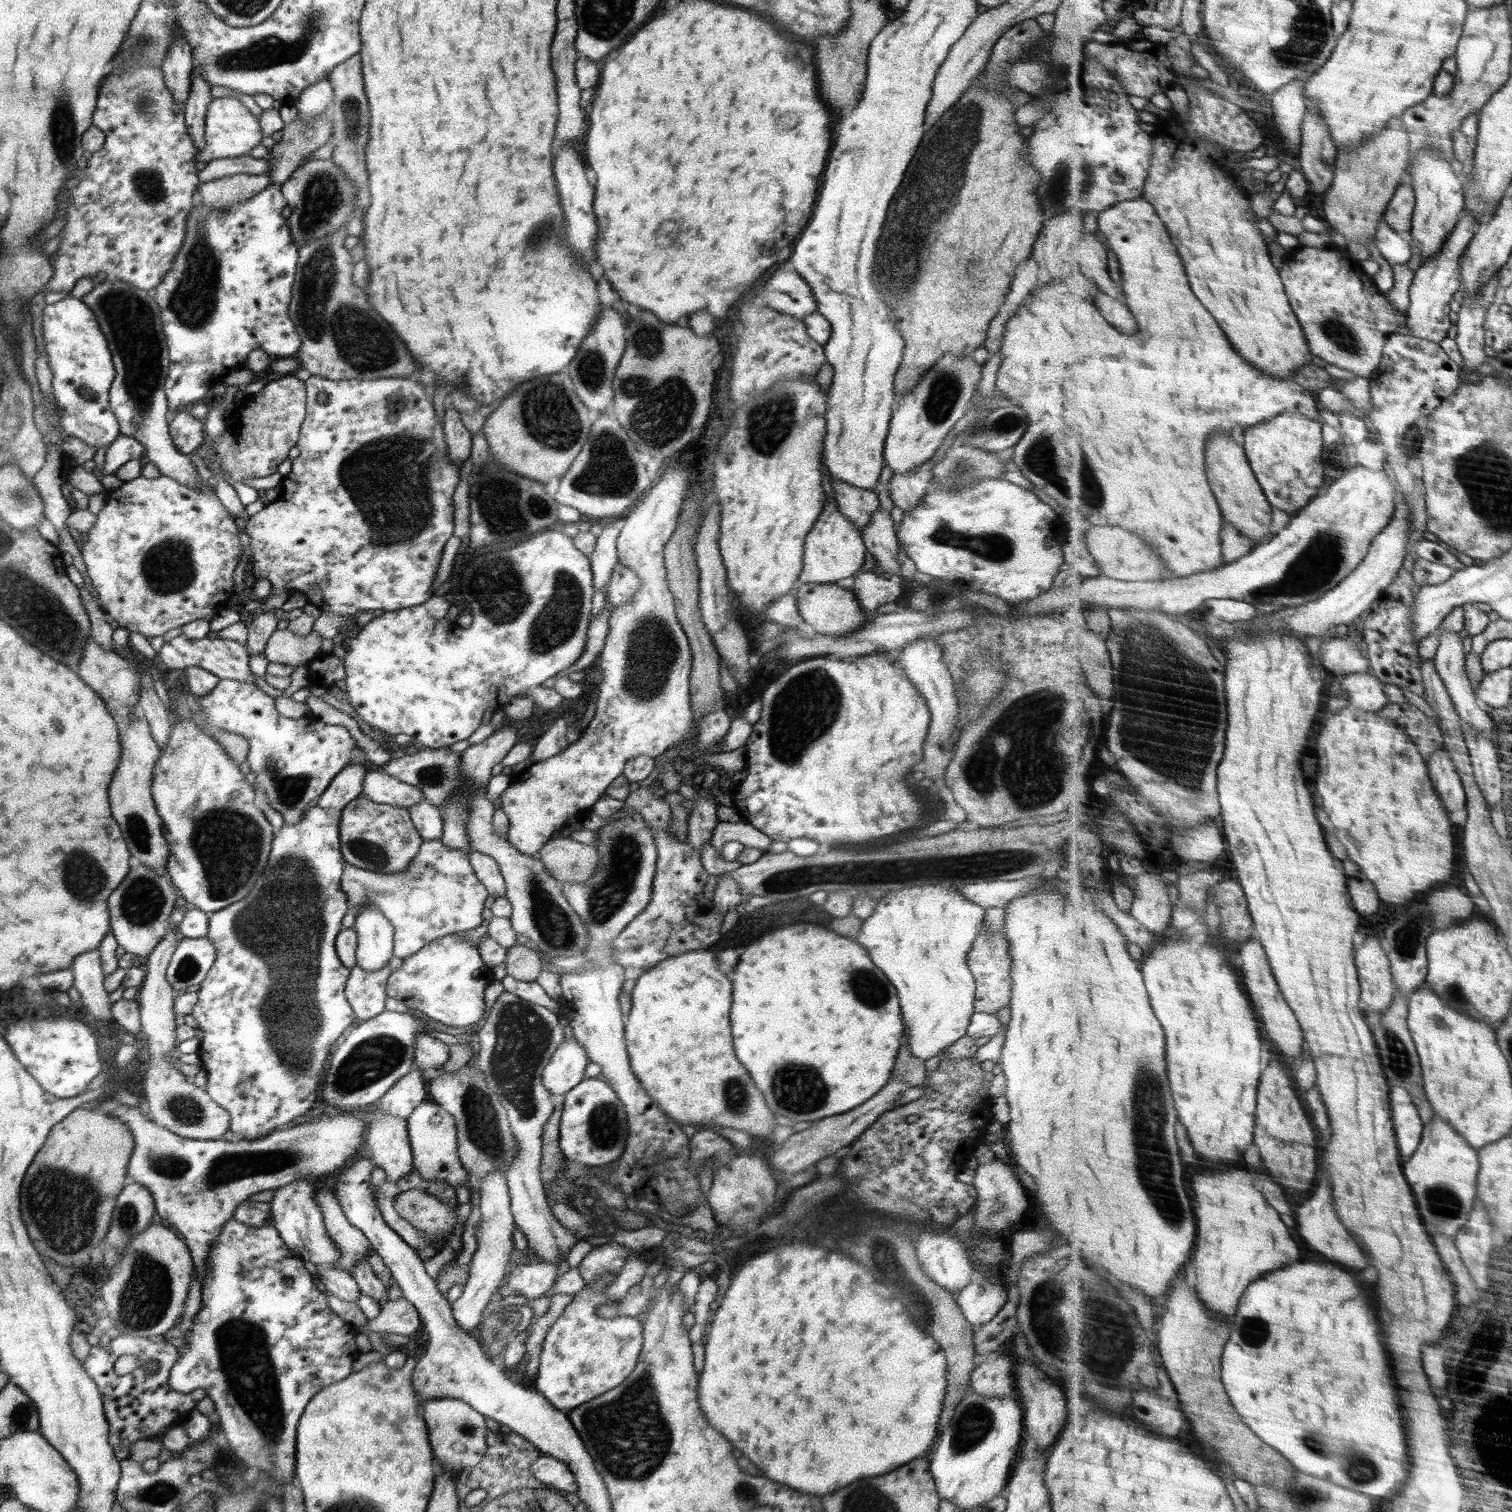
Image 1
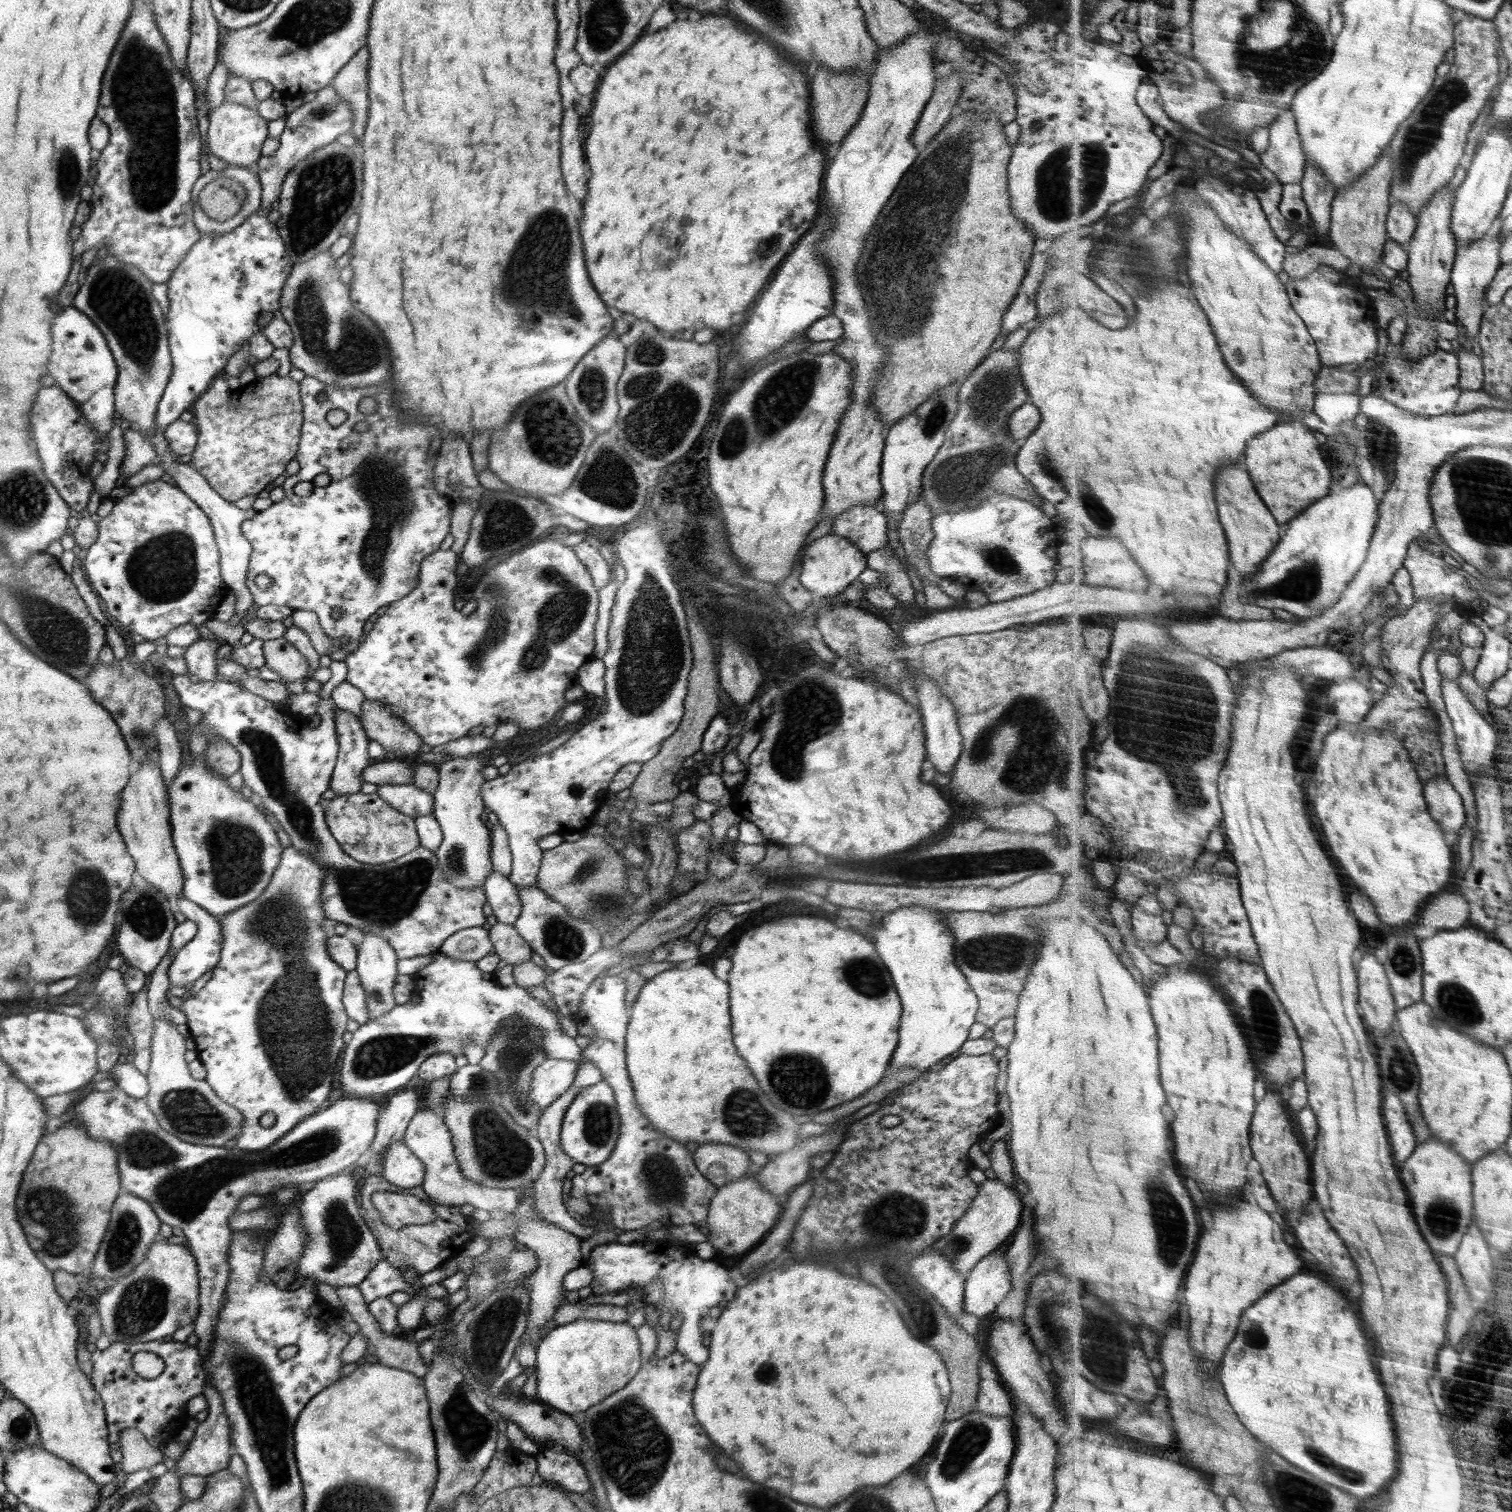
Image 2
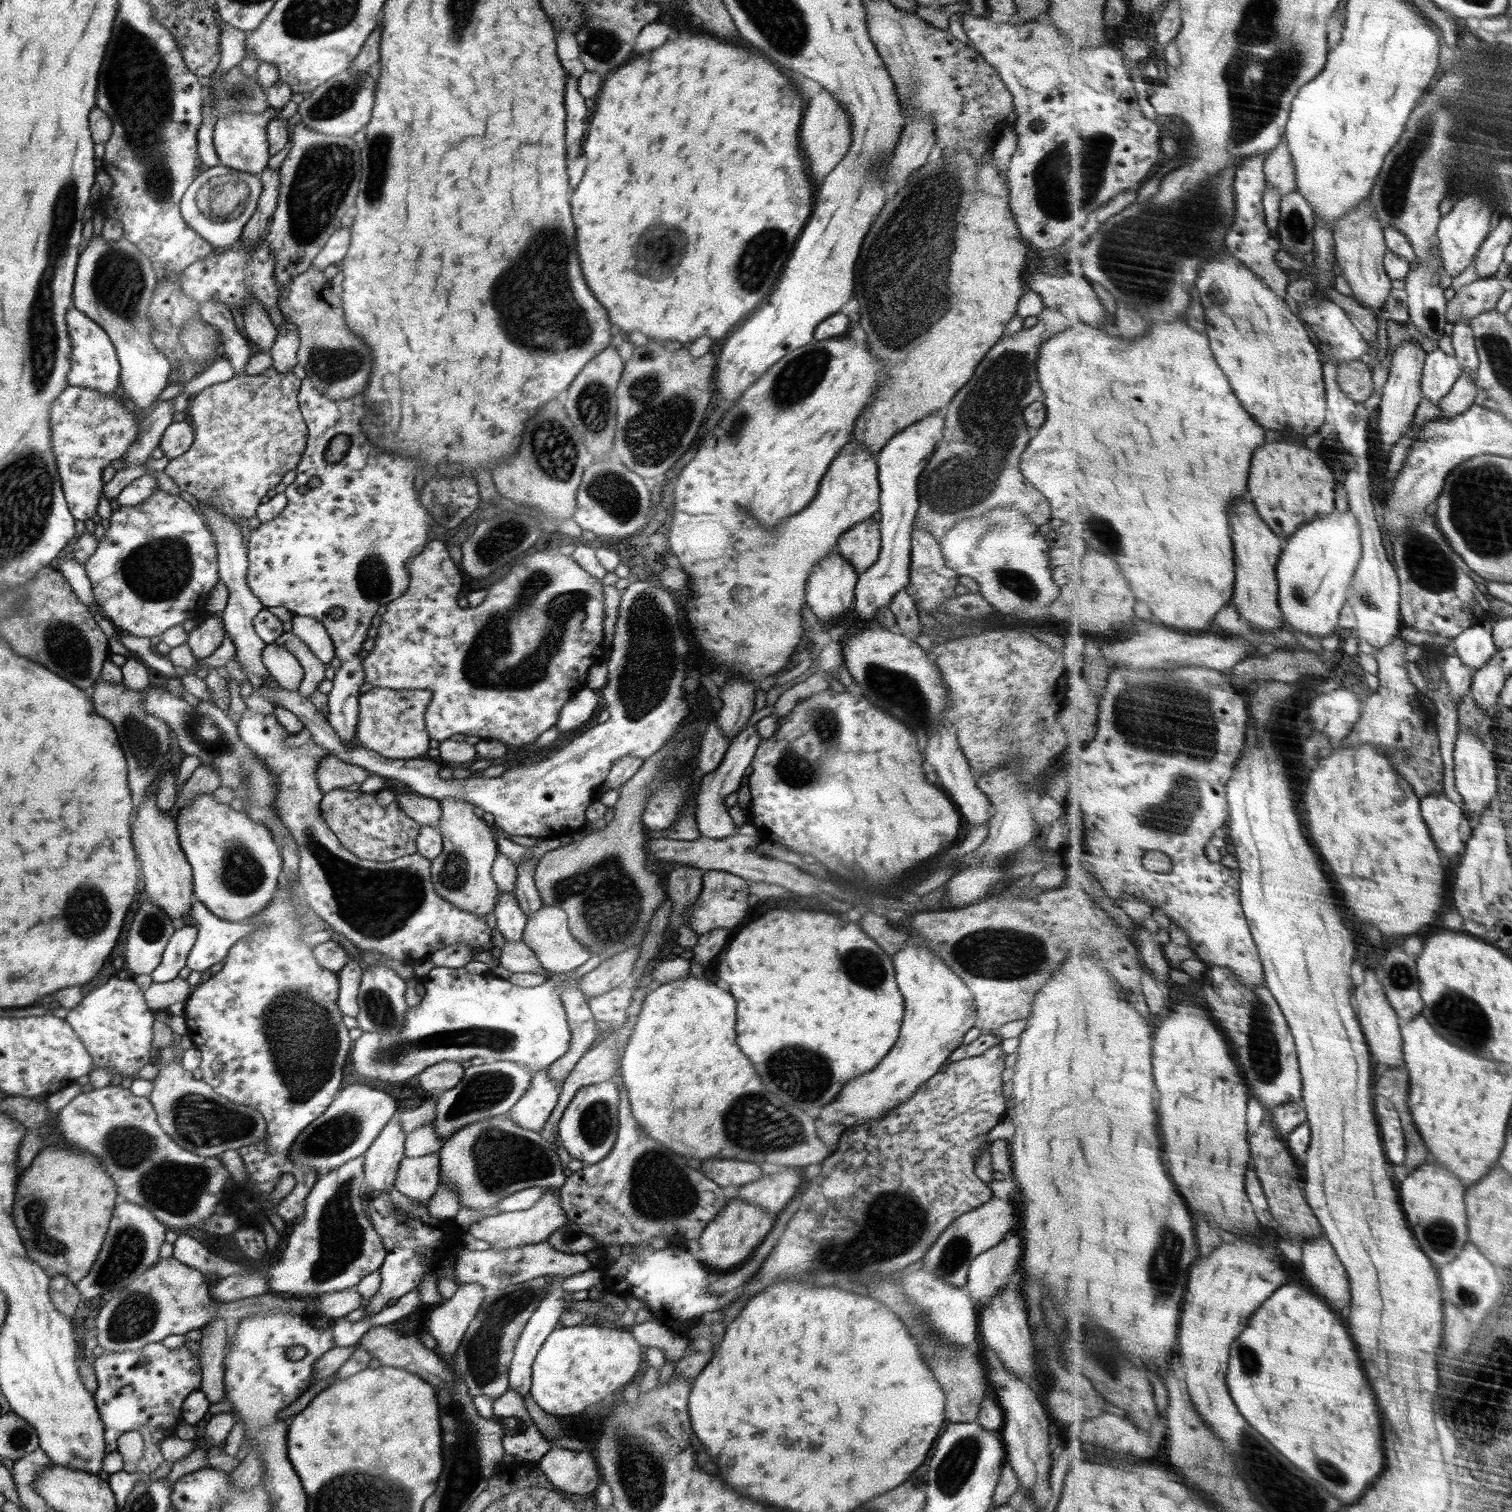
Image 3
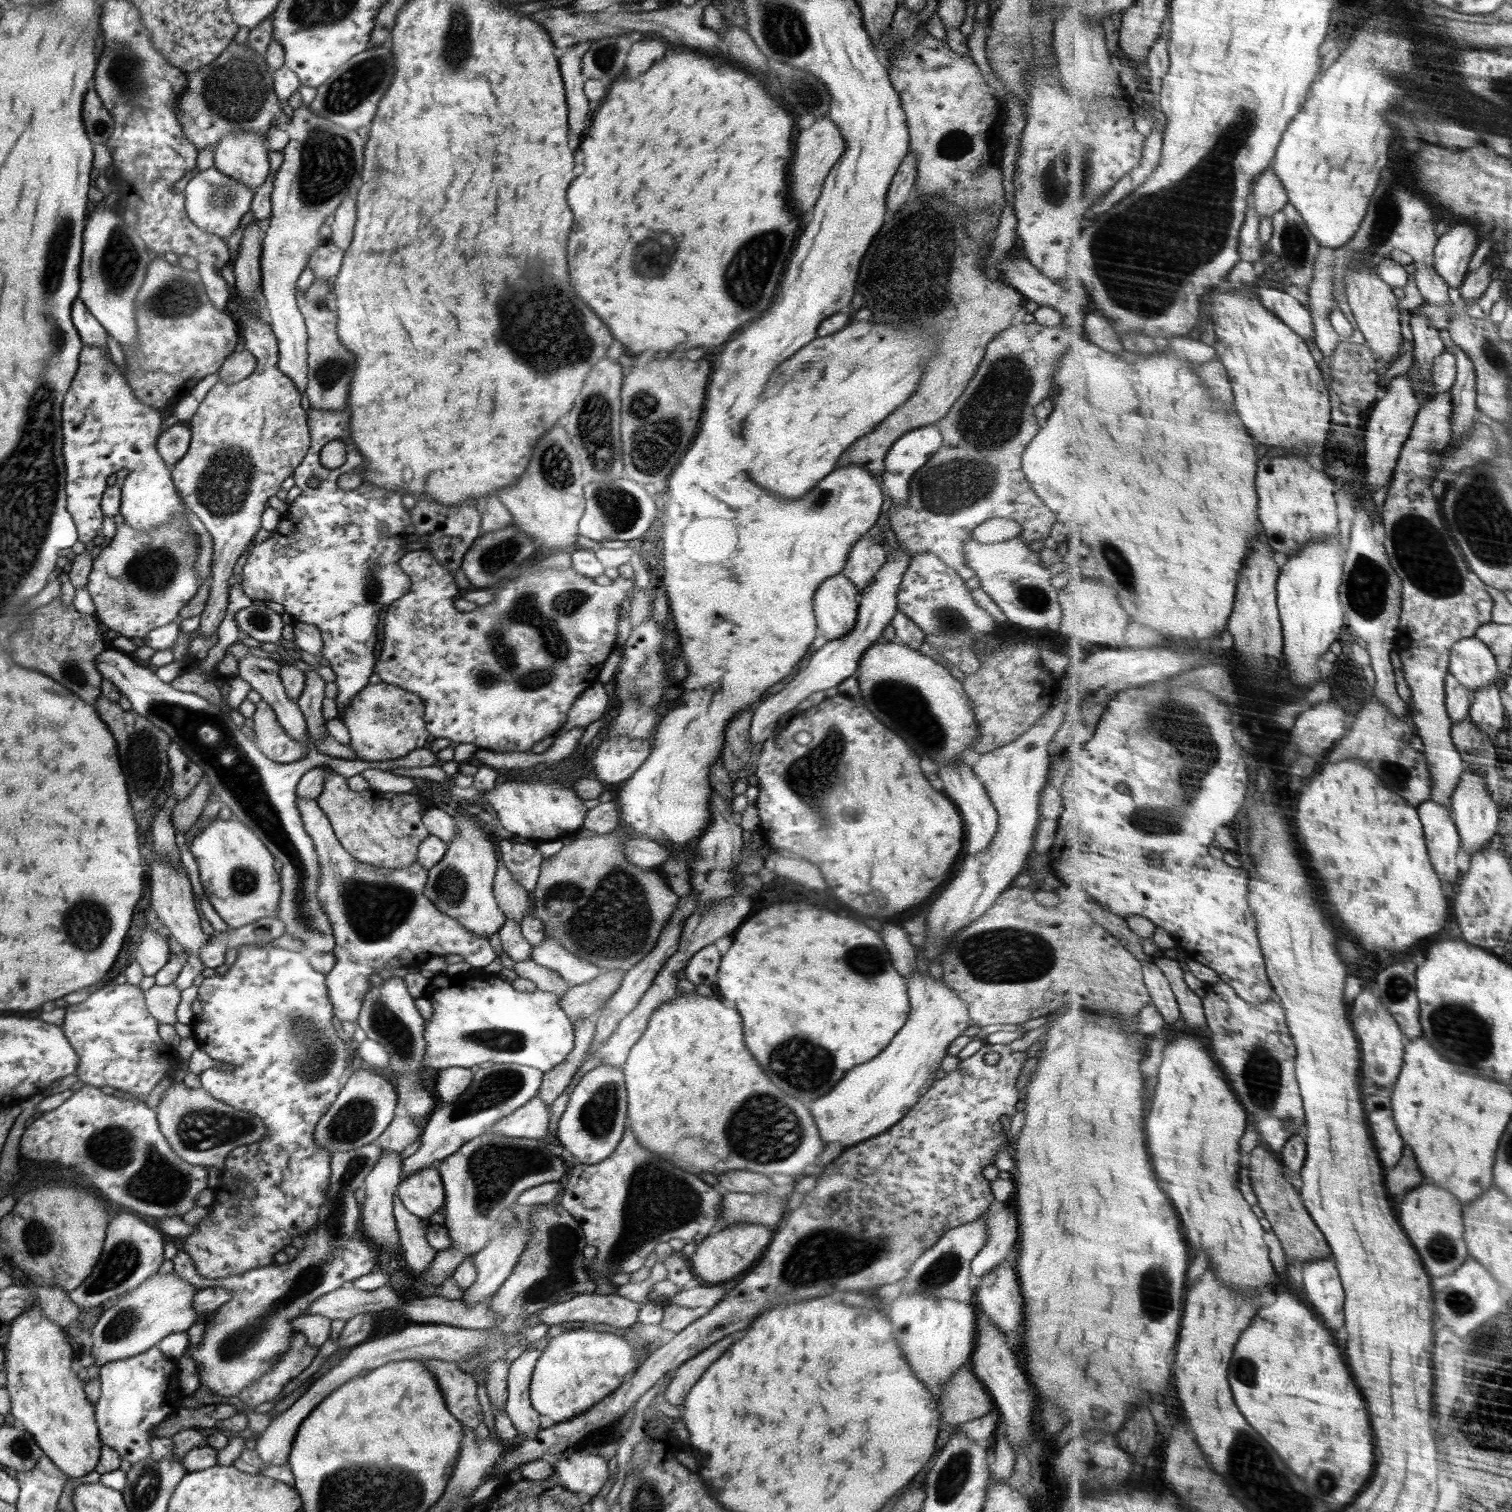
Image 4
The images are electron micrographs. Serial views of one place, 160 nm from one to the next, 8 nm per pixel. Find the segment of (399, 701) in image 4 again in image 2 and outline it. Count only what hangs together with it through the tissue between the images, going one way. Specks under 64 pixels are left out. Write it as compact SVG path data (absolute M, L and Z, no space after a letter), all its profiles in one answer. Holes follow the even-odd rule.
M365 699L361 706L361 725L367 734L370 742L380 743L387 752L386 758L391 759L394 756L416 754L420 750L420 744L423 740L416 734L405 720L397 717L388 707L385 707L380 701Z

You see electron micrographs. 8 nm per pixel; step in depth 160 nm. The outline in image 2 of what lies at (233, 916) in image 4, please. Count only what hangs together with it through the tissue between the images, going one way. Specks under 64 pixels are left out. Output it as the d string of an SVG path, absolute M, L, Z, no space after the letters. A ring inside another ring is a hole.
M203 754L198 757L190 755L190 759L192 765L184 765L181 761L176 778L167 786L171 835L182 868L183 898L196 903L213 917L220 918L240 906L252 903L264 892L280 863L282 845L274 827L252 800L248 801L240 791L234 791L226 782L226 776L212 772Z

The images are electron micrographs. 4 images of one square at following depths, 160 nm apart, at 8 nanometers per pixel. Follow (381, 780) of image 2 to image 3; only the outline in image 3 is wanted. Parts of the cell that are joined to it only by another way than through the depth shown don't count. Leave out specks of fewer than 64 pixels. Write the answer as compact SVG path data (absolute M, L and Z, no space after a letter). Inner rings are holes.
M326 755L321 758L317 764L316 774L318 786L323 793L351 784L362 784L368 775L373 775L369 770L346 764L334 755Z

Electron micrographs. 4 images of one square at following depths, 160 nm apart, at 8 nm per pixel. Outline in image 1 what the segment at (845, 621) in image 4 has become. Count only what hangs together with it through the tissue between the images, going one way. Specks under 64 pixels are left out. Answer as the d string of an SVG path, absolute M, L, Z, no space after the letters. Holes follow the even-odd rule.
M826 494L822 513L806 535L803 547L803 567L798 578L800 583L836 583L842 578L854 577L869 564L869 555L860 530L840 513L836 498L830 499Z

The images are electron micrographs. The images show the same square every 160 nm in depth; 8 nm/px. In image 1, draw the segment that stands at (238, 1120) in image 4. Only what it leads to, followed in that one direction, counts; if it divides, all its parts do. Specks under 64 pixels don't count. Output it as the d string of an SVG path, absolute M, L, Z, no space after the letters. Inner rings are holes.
M175 906L170 915L170 929L168 935L144 960L145 977L143 984L138 988L138 1001L140 1002L141 1037L147 1037L143 1046L146 1066L141 1089L146 1097L150 1109L150 1117L158 1126L170 1130L177 1136L196 1140L223 1139L230 1129L230 1115L218 1103L212 1100L205 1087L196 1087L193 1079L183 1075L174 1065L165 1058L175 1050L176 1023L174 1000L177 993L166 980L166 971L171 961L173 952L178 943L183 939L180 933L180 924L184 920L186 908Z

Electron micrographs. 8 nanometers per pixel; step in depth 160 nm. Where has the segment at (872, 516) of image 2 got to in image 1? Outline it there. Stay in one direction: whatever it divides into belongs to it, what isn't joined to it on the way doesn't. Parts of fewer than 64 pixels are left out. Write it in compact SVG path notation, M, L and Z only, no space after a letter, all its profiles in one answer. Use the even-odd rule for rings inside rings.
M831 478L830 482L830 487L834 487L835 490L840 513L851 520L853 526L862 533L863 528L866 528L871 521L872 515L880 508L878 494L835 480L835 478Z

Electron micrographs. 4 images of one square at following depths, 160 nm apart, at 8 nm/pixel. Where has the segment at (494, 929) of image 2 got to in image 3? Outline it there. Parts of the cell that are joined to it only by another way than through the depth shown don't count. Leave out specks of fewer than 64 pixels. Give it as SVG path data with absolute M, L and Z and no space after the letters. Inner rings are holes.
M506 940L501 949L500 965L512 973L532 972L545 976L545 969L536 958L535 952L521 940L512 942Z

